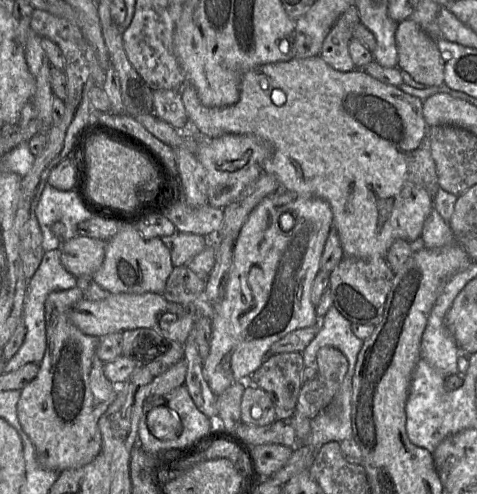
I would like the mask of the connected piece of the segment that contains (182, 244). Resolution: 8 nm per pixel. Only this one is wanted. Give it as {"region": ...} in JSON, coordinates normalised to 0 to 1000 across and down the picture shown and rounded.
{"region":[[[373,468],[358,478],[338,480],[338,484],[356,508],[365,540],[388,536],[438,496],[434,480]]]}

